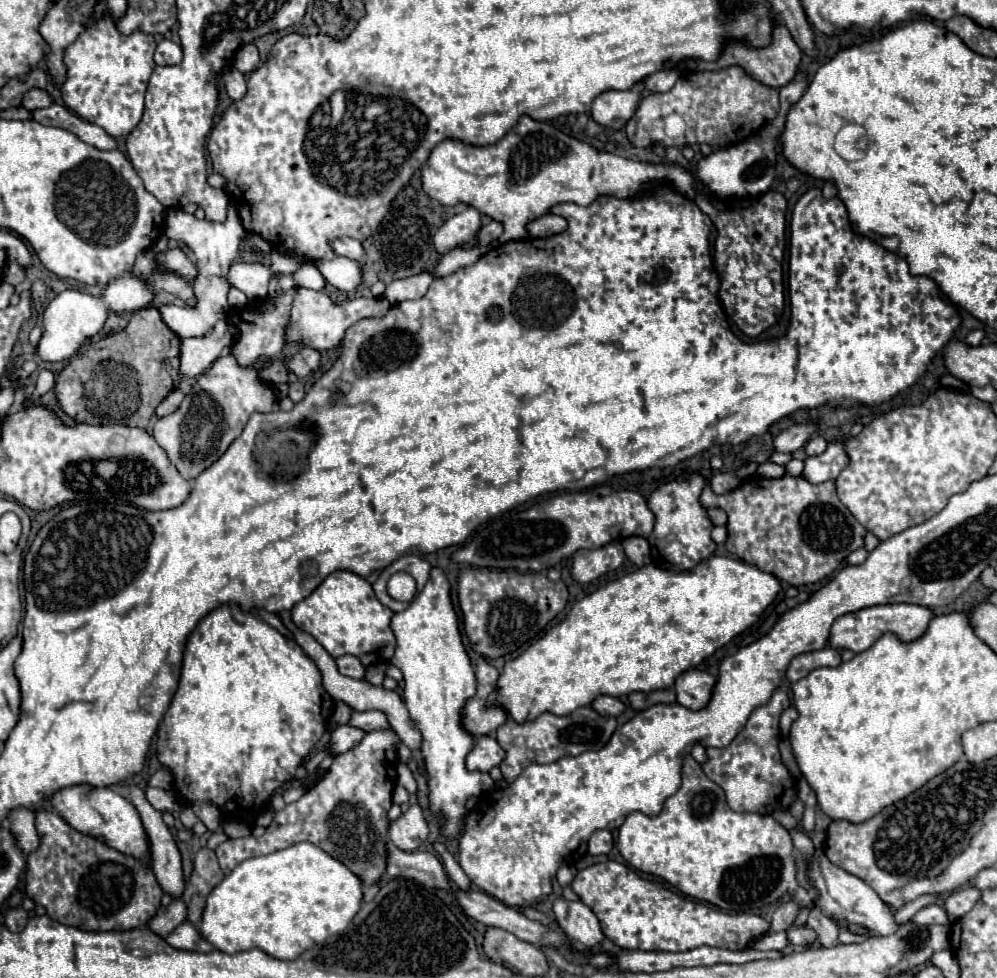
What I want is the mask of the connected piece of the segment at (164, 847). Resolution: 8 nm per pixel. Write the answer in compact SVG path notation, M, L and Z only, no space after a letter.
M131 786L133 804L143 820L147 838L149 838L149 852L151 852L151 870L157 876L157 882L165 892L173 896L181 896L183 884L183 870L181 870L181 854L177 850L175 838L169 828L161 820L161 812L157 812L147 800L143 790Z

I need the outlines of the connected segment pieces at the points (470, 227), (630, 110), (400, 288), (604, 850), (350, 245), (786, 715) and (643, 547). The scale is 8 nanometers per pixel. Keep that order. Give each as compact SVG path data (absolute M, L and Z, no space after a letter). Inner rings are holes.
M467 208L461 214L449 218L435 234L435 248L439 254L445 254L457 246L463 246L475 240L481 228L481 214L475 208Z
M637 82L633 88L625 92L607 90L599 94L593 100L593 108L591 108L593 120L609 128L621 128L635 114L635 108L643 96L643 90L645 90L645 84Z
M427 272L417 274L417 276L409 276L409 278L403 278L403 280L395 280L395 282L391 282L387 286L383 296L393 306L403 302L403 300L417 300L417 298L421 298L427 292L431 282L433 282L433 276L427 274Z
M595 830L589 838L589 854L599 856L599 854L609 854L613 848L613 836L609 830Z
M339 238L339 240L335 240L331 246L333 246L335 254L347 256L347 258L351 258L351 260L359 262L359 264L365 260L363 244L361 244L361 242L357 242L357 240L353 240L353 238Z
M789 706L783 714L781 714L781 734L783 736L789 736L789 726L791 722L797 718L797 710L793 706Z
M631 536L631 538L625 538L623 542L623 550L627 554L627 558L637 564L639 568L641 566L647 566L651 562L651 550L649 550L649 542L641 536Z

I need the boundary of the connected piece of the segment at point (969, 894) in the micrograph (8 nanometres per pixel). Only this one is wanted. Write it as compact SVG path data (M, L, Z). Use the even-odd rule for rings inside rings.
M965 886L965 888L955 890L953 894L949 894L943 908L947 910L947 914L949 914L951 922L953 922L953 916L961 918L963 914L967 914L975 906L975 902L979 898L981 898L981 890L977 890L975 886Z

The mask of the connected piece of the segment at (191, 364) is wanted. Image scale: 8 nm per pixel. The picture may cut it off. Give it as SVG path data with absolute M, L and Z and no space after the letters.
M219 320L217 326L199 338L183 338L179 352L179 380L197 378L203 374L235 340L235 326L231 322Z

